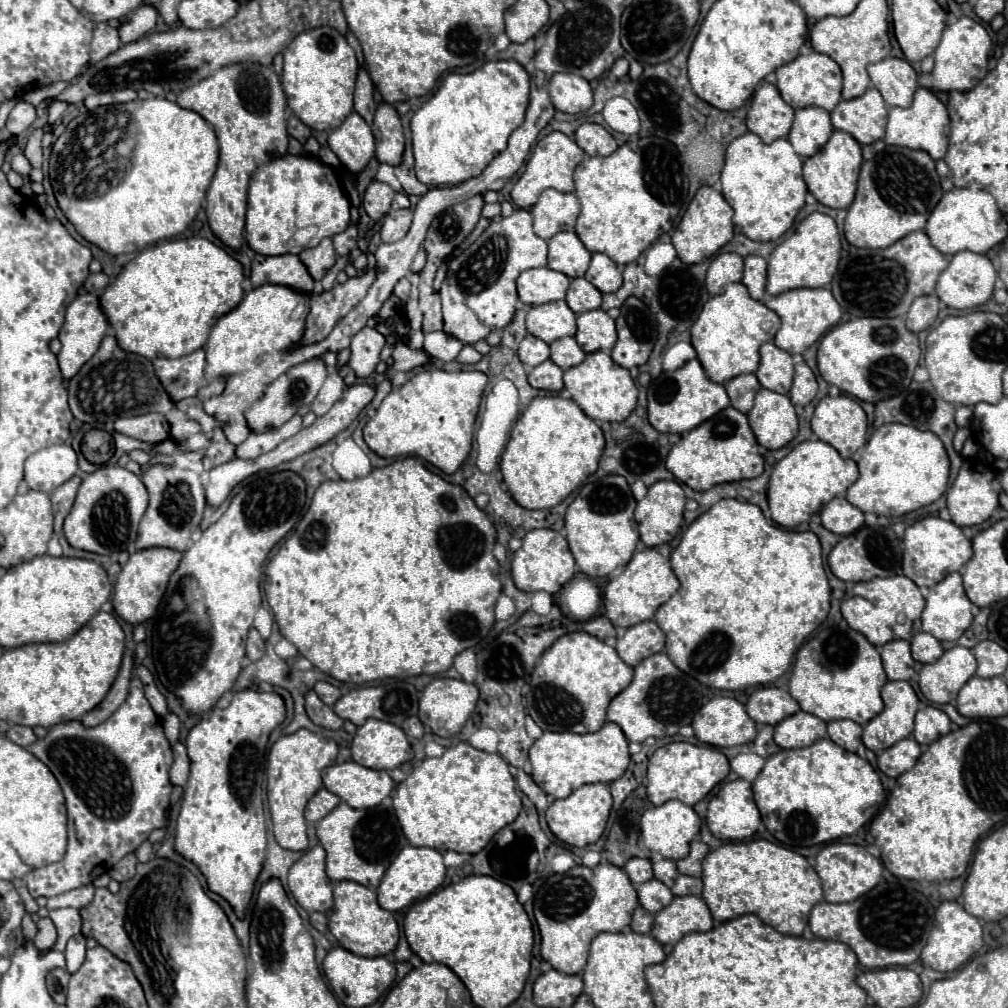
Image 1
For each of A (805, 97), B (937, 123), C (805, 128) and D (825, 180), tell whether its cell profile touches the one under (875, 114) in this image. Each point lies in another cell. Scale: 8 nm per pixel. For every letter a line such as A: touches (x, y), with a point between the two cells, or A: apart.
A: touches (835, 106)
B: touches (886, 123)
C: touches (831, 121)
D: touches (849, 134)

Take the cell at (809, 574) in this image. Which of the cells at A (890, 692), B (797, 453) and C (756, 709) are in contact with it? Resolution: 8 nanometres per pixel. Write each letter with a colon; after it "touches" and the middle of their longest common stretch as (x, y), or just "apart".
A: apart
B: touches (781, 525)
C: touches (761, 685)

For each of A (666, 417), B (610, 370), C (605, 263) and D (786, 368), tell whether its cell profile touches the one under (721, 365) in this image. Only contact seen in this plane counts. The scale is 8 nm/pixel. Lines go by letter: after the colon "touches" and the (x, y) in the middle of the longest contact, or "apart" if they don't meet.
A: touches (706, 374)
B: apart
C: apart
D: touches (759, 354)

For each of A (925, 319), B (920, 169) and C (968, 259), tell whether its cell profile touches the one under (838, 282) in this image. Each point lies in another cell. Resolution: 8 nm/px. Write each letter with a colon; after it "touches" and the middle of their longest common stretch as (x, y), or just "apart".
A: touches (916, 298)
B: touches (886, 246)
C: touches (938, 278)

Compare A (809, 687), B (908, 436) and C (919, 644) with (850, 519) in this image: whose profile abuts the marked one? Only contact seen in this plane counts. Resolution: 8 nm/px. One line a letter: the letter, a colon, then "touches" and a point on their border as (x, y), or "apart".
A: apart
B: touches (855, 506)
C: apart

